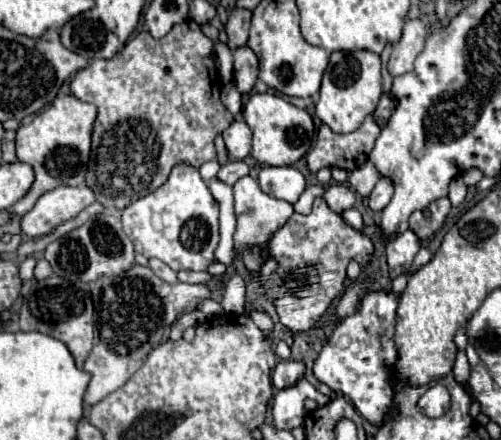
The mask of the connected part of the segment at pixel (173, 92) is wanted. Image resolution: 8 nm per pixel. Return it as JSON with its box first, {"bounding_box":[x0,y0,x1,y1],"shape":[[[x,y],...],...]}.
{"bounding_box":[70,20,232,210],"shape":[[[186,20],[182,24],[176,24],[176,28],[172,28],[172,32],[168,32],[168,36],[156,40],[150,36],[150,32],[140,32],[136,34],[132,40],[128,40],[128,44],[124,46],[122,52],[118,52],[112,60],[94,60],[88,68],[82,68],[80,72],[76,72],[76,76],[70,82],[70,90],[78,100],[90,102],[98,108],[98,118],[94,124],[94,136],[92,136],[92,154],[90,154],[90,162],[88,162],[88,174],[86,174],[86,184],[92,188],[92,192],[96,194],[96,200],[104,206],[116,206],[120,210],[124,210],[128,204],[136,202],[138,198],[146,196],[148,192],[154,192],[156,188],[160,188],[160,184],[164,184],[164,180],[168,178],[172,166],[176,162],[188,162],[196,168],[200,168],[204,162],[214,160],[216,158],[216,148],[214,148],[214,138],[226,130],[232,122],[232,114],[222,106],[220,98],[214,96],[212,90],[212,78],[210,78],[210,70],[206,68],[206,56],[212,56],[214,50],[214,42],[210,38],[206,38],[200,30],[200,26],[194,20]]]}

